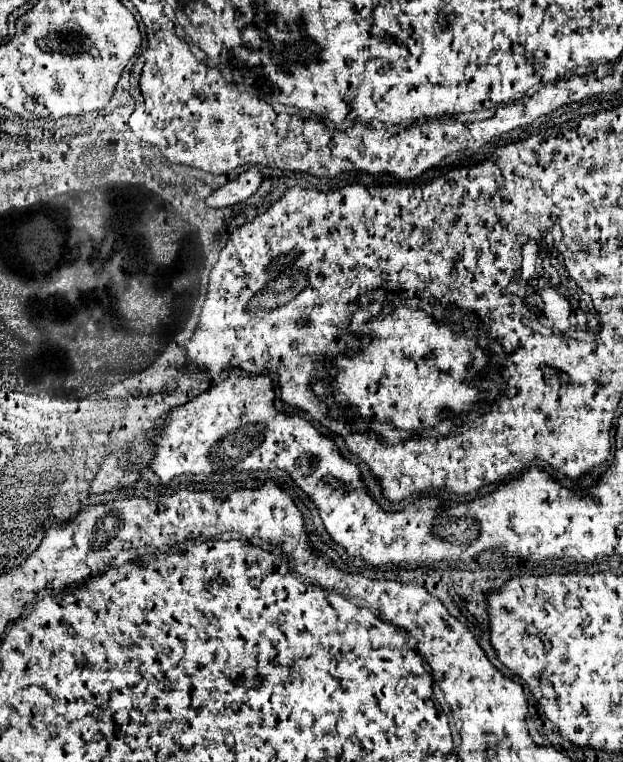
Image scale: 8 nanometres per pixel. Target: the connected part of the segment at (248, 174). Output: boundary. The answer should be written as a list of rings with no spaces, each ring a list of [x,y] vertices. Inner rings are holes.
[[[252,167],[252,169],[244,171],[244,173],[240,173],[240,177],[232,179],[226,185],[222,185],[220,189],[216,189],[206,199],[206,205],[208,207],[230,207],[234,203],[242,203],[250,195],[256,193],[260,183],[262,183],[262,173],[256,167]]]

